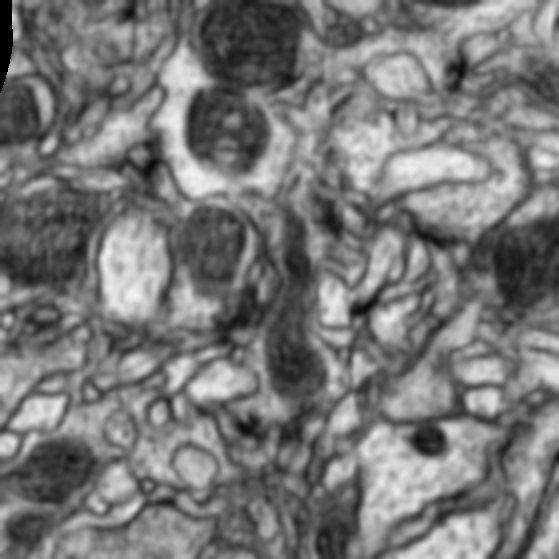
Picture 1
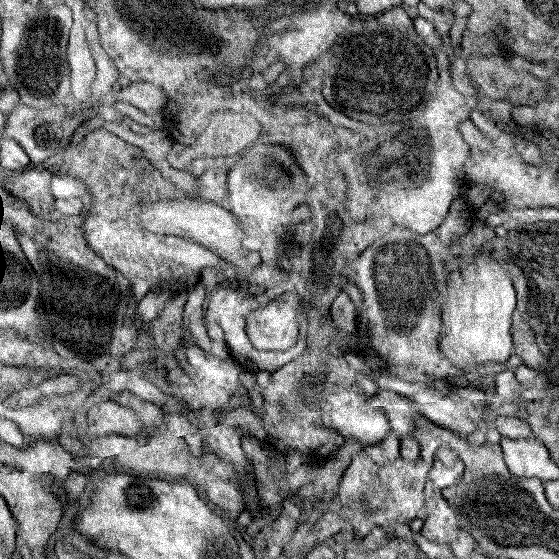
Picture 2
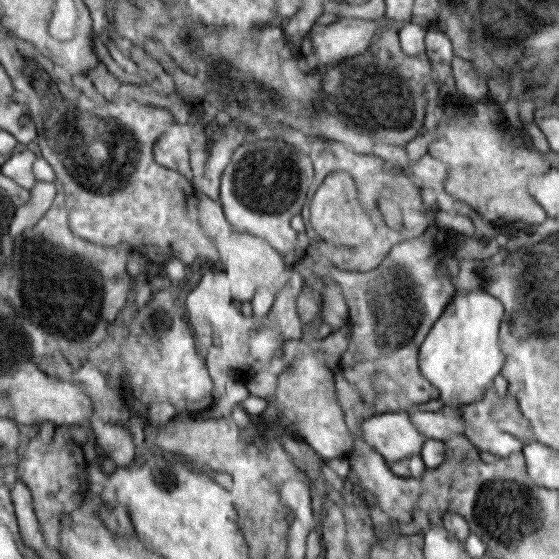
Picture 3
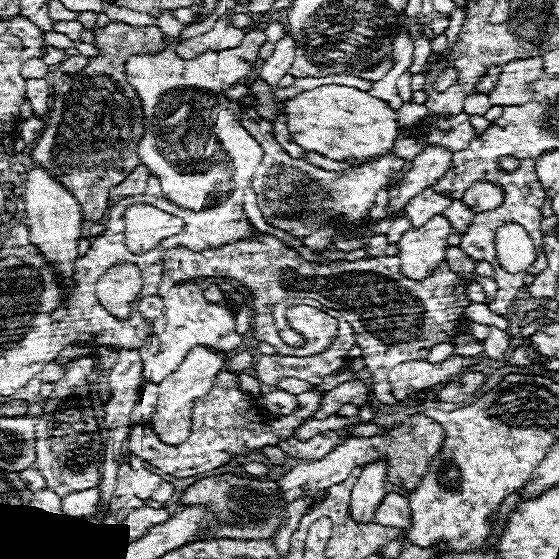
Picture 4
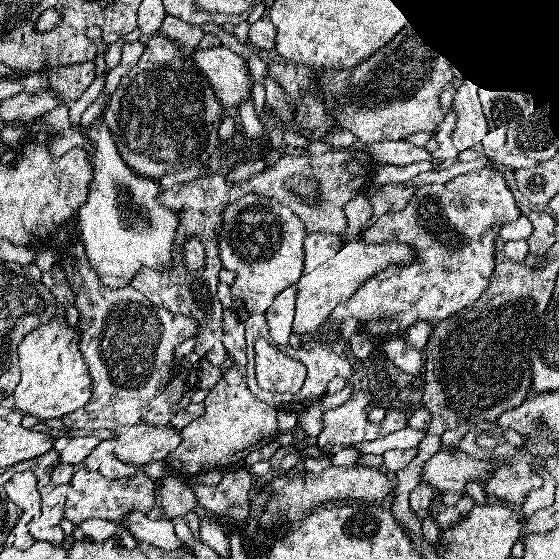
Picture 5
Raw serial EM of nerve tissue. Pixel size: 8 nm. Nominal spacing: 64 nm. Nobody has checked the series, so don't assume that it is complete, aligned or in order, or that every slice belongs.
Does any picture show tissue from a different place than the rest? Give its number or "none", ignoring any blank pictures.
none

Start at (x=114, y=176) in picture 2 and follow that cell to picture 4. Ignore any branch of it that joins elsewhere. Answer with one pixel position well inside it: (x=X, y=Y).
(x=226, y=422)

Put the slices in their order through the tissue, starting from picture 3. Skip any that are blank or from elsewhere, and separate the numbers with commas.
3, 5, 2, 1, 4

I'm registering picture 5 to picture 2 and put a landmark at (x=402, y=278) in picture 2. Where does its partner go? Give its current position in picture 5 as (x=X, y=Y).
(x=133, y=337)

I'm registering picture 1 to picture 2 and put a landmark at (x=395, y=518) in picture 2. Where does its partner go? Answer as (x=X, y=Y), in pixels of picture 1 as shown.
(x=169, y=481)

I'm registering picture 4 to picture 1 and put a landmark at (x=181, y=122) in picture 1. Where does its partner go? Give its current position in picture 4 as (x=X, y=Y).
(x=200, y=83)

